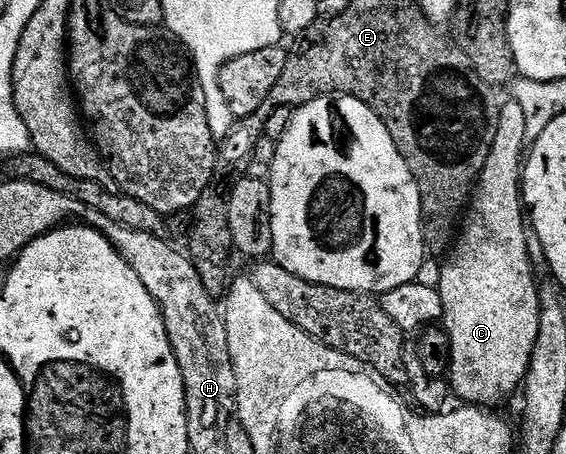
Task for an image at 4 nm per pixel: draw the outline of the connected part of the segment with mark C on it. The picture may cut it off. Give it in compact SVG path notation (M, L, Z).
M514 100L502 101L500 108L499 124L487 164L483 164L483 172L477 177L471 205L464 215L465 227L462 230L460 227L459 237L444 259L439 287L445 309L443 329L449 335L448 385L454 395L461 397L462 403L482 408L496 407L496 402L522 389L535 340L539 340L541 319L541 290L533 275L533 262L529 259L531 238L527 233L527 214L521 193L521 171L527 154L526 117Z

